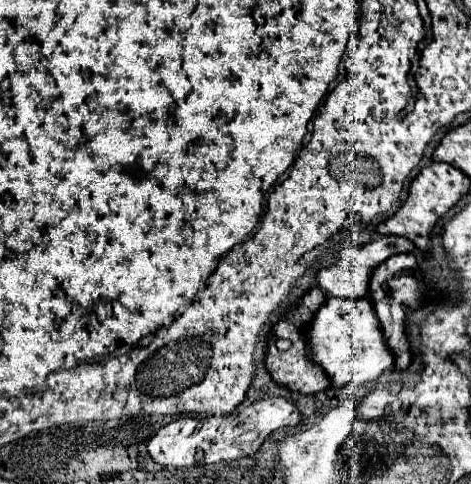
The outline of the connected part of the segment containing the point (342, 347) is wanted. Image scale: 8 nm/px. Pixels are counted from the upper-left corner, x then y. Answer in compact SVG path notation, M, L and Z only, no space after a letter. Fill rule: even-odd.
M330 296L328 302L324 302L322 310L316 312L316 320L312 320L312 330L308 330L308 346L310 344L314 346L314 362L324 368L332 386L362 386L366 382L374 382L396 362L392 350L386 344L380 320L376 318L376 310L370 298L348 300Z

